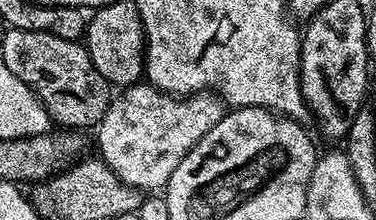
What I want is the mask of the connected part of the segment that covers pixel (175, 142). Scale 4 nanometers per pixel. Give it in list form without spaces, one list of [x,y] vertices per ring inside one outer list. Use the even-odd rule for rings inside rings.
[[[141,82],[123,89],[119,95],[117,100],[115,97],[109,103],[106,114],[95,129],[96,144],[100,147],[98,156],[110,166],[110,170],[114,170],[114,174],[118,174],[118,178],[122,178],[122,182],[140,189],[145,194],[155,193],[167,185],[170,174],[178,170],[178,162],[182,162],[182,158],[190,154],[194,145],[224,117],[226,111],[224,101],[211,91],[194,92],[179,100],[169,96],[167,92],[159,92],[147,82]]]

